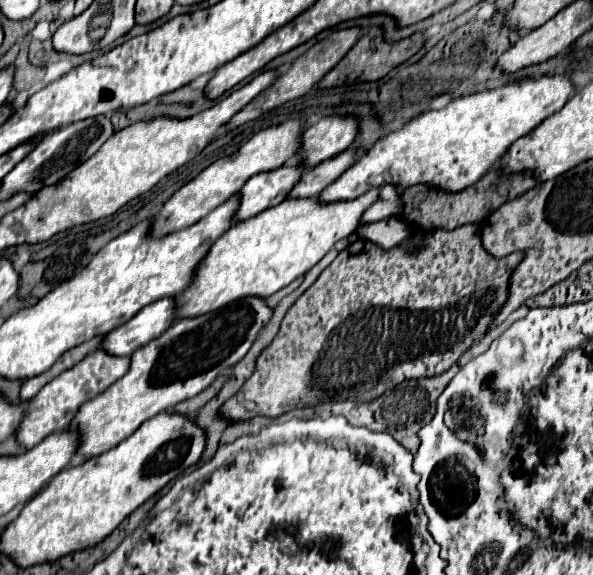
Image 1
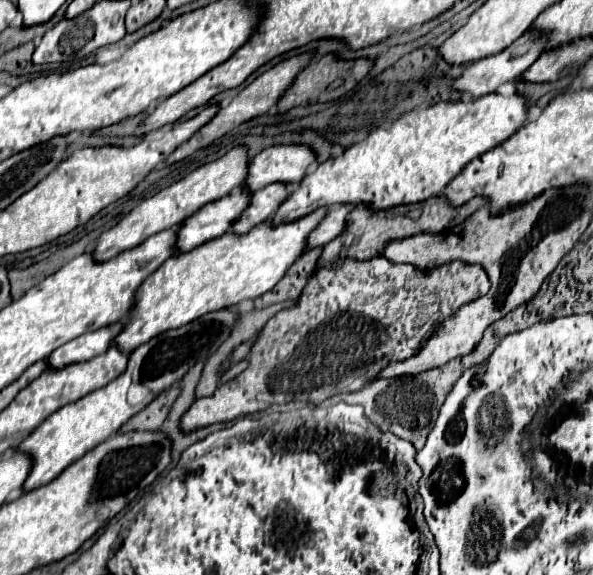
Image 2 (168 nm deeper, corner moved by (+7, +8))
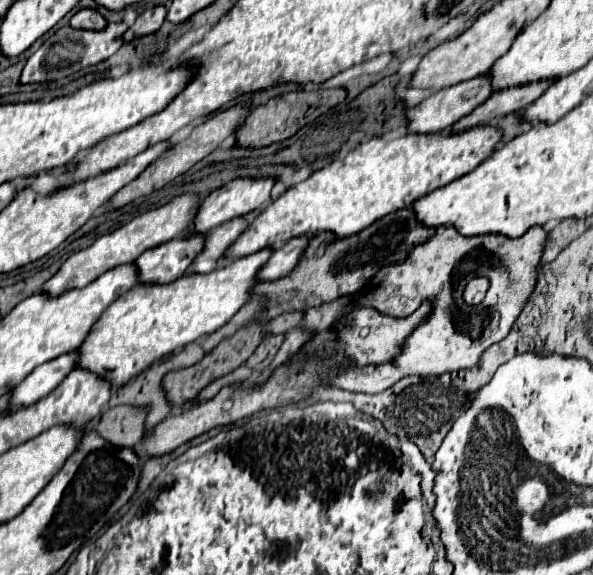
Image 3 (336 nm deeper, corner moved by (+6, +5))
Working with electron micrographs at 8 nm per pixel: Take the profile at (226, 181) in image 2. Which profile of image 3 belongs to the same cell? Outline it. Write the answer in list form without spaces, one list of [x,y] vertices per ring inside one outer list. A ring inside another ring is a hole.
[[[196,192],[180,194],[180,196],[172,198],[168,204],[164,204],[160,208],[152,208],[152,210],[132,218],[128,224],[120,226],[118,230],[100,236],[92,246],[72,254],[62,264],[62,268],[42,286],[42,290],[50,292],[50,294],[60,294],[64,290],[84,288],[86,284],[96,280],[106,270],[110,270],[114,266],[120,266],[124,262],[134,262],[134,258],[138,258],[138,254],[142,254],[144,250],[154,248],[154,246],[158,246],[162,242],[168,242],[172,238],[180,238],[182,232],[186,232],[186,226],[190,226],[190,218],[194,218],[194,206],[198,206],[198,202],[202,202],[202,198],[204,196],[200,196]]]

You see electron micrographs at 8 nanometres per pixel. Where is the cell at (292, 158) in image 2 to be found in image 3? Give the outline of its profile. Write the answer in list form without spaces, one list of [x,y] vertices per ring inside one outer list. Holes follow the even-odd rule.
[[[268,176],[268,178],[236,178],[224,186],[220,186],[218,190],[210,192],[204,202],[200,204],[198,208],[198,214],[196,214],[196,220],[194,224],[190,226],[190,230],[196,230],[196,232],[208,232],[210,228],[214,226],[220,226],[222,222],[226,220],[232,220],[236,216],[244,216],[248,212],[254,212],[254,210],[262,210],[264,206],[268,206],[272,202],[270,198],[270,192],[272,192],[272,186],[276,184],[276,178]]]

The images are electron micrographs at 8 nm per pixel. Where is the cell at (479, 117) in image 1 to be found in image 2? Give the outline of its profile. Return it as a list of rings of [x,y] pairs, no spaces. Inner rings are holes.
[[[497,93],[485,95],[481,99],[467,99],[467,101],[451,101],[451,103],[437,103],[427,109],[413,109],[405,115],[401,115],[395,123],[391,123],[387,129],[375,129],[371,131],[363,141],[353,143],[347,147],[339,157],[329,159],[321,163],[315,171],[307,173],[299,185],[287,195],[287,199],[277,207],[277,211],[271,215],[271,221],[275,225],[289,223],[295,219],[301,219],[309,213],[313,213],[319,207],[331,207],[335,203],[341,205],[361,205],[365,203],[371,211],[391,209],[405,203],[419,203],[429,197],[437,197],[443,193],[447,183],[461,173],[461,169],[483,155],[485,151],[497,147],[501,141],[509,139],[523,123],[527,123],[529,105],[525,97],[511,95],[503,97]]]

